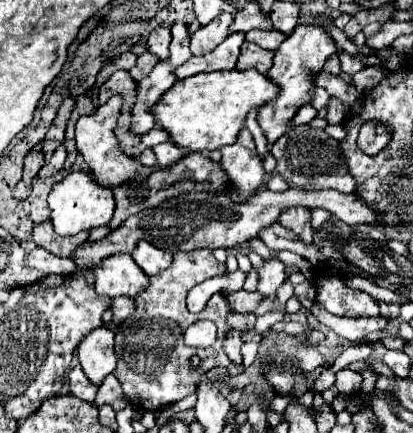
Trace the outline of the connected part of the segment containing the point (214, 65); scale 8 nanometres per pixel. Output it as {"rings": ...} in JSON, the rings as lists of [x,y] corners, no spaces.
{"rings":[[[231,34],[229,38],[225,38],[225,42],[221,42],[221,46],[217,46],[209,54],[191,56],[189,62],[185,62],[183,66],[179,66],[179,70],[175,70],[177,80],[195,76],[199,72],[233,70],[237,58],[239,58],[239,48],[241,48],[243,40],[245,40],[245,34]]]}

